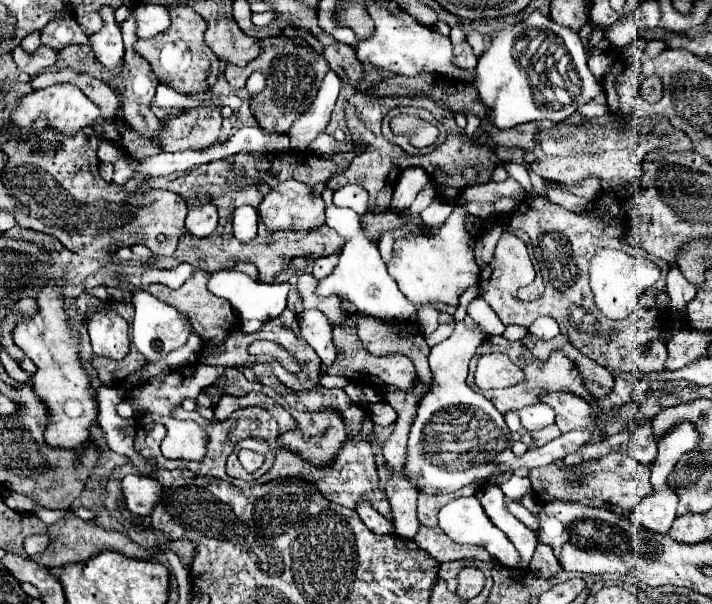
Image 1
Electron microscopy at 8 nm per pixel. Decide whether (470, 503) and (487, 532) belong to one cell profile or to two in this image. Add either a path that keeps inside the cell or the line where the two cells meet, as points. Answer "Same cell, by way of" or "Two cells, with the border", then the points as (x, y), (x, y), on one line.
Same cell, by way of (474, 518)

